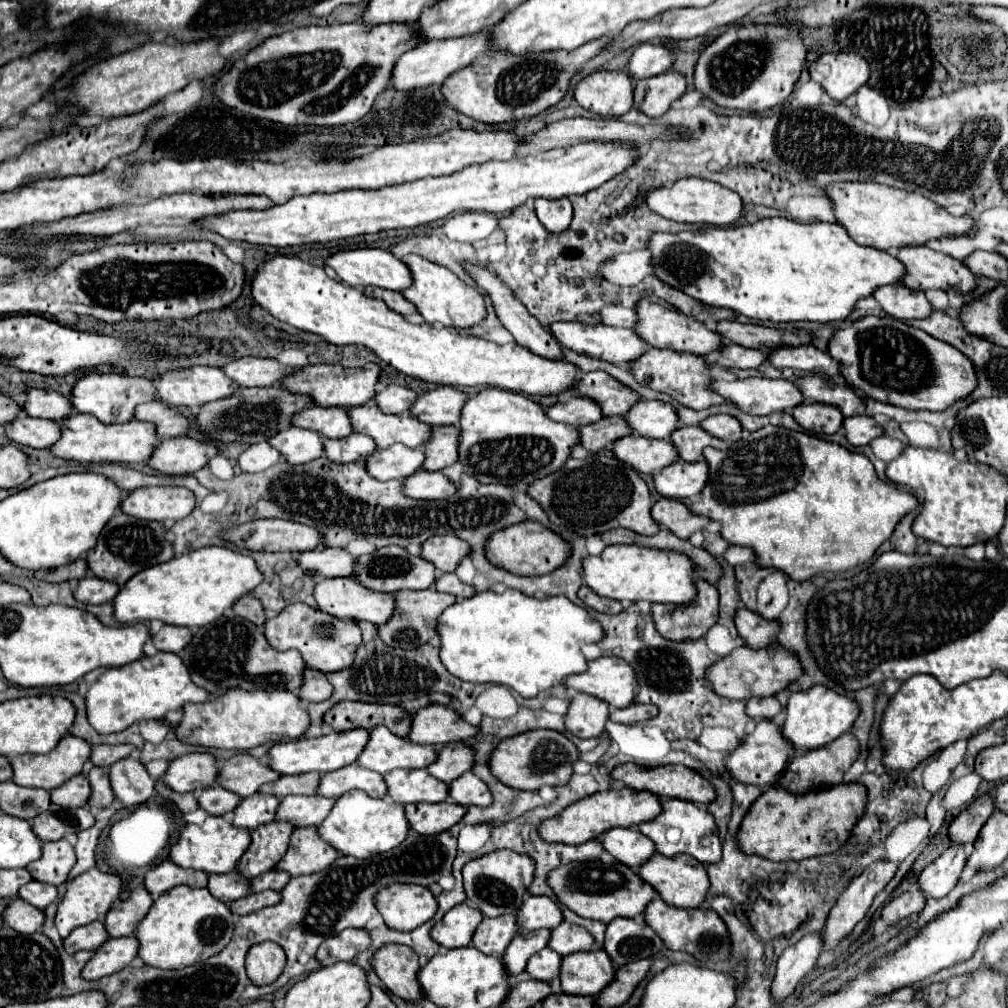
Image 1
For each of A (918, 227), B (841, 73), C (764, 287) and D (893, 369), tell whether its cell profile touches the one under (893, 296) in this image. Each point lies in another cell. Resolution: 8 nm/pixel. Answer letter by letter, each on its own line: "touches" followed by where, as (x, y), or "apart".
A: apart
B: apart
C: touches (885, 286)
D: touches (896, 317)

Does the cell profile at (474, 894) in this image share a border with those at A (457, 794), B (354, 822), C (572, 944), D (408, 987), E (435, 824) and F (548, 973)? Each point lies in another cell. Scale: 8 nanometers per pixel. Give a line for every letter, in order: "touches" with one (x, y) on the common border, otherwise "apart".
A: apart
B: apart
C: apart
D: apart
E: apart
F: apart

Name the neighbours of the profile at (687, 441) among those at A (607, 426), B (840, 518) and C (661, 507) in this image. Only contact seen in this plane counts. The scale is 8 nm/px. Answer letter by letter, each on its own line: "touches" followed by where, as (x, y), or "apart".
A: apart
B: touches (714, 447)
C: apart

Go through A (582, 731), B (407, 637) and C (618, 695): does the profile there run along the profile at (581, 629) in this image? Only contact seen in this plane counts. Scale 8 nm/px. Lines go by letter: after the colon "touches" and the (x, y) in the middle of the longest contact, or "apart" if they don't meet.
A: apart
B: touches (441, 613)
C: touches (575, 673)

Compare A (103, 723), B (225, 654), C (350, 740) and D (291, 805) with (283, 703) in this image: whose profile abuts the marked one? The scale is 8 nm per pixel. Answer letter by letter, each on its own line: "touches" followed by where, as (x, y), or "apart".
A: touches (196, 702)
B: touches (256, 690)
C: touches (287, 740)
D: apart

